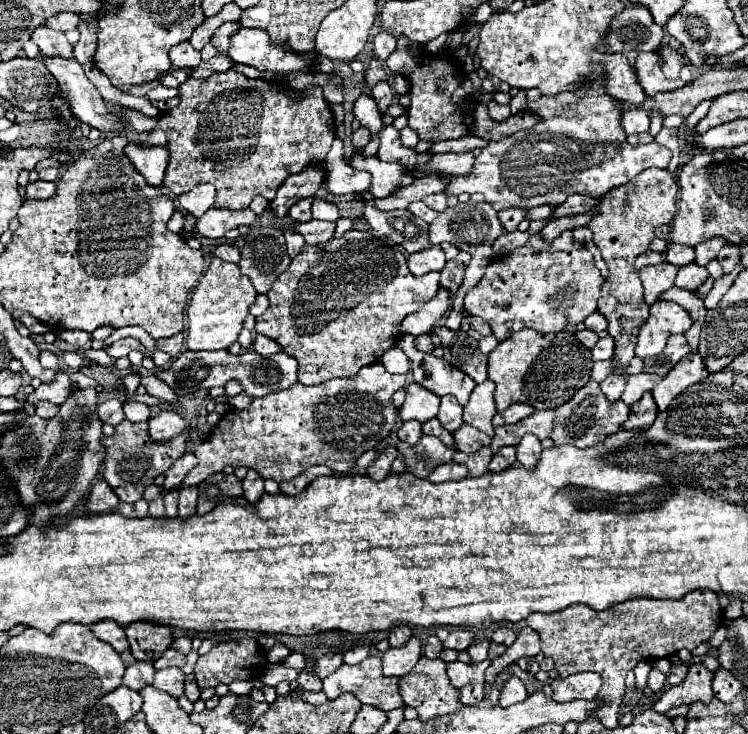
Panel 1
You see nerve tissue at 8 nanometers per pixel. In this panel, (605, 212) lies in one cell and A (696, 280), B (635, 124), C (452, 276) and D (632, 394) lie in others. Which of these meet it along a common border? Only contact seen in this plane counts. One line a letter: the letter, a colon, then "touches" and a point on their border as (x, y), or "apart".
A: apart
B: apart
C: apart
D: touches (625, 386)

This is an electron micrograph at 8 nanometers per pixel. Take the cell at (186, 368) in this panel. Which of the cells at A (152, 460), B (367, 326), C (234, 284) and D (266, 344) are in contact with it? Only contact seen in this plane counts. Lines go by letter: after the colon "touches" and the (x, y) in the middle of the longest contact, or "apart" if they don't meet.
A: apart
B: touches (296, 361)
C: touches (204, 349)
D: touches (266, 356)

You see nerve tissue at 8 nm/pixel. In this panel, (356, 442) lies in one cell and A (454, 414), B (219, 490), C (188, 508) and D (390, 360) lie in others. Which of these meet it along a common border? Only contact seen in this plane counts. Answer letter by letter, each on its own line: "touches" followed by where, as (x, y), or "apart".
A: apart
B: touches (210, 476)
C: touches (189, 485)
D: touches (389, 371)

